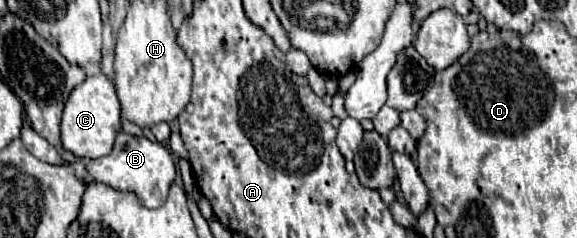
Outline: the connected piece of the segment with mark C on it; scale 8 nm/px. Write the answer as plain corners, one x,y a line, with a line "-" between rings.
104,74
88,76
70,92
60,122
60,140
64,150
72,152
76,158
102,158
110,154
114,138
120,130
120,102
114,84

